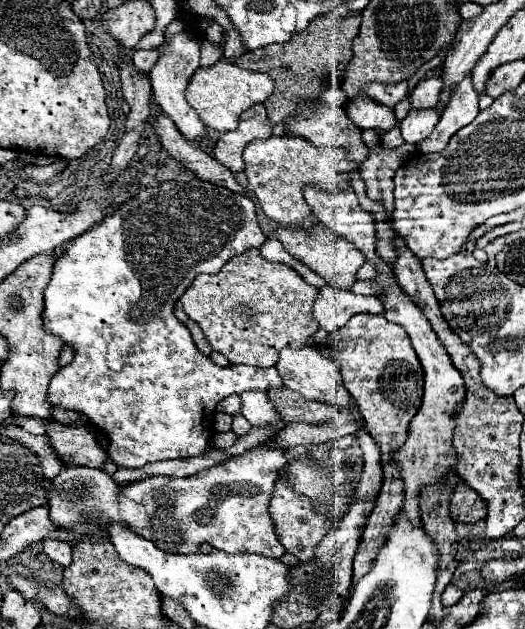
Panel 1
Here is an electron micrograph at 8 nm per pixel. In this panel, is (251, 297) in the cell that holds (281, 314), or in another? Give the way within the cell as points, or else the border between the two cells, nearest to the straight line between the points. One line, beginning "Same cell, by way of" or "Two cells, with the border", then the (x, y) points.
Same cell, by way of (265, 307)

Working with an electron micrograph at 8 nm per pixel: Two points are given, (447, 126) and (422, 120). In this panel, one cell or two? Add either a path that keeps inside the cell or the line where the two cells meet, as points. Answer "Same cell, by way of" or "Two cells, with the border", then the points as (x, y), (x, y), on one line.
Two cells, with the border (416, 147), (432, 133), (440, 120), (439, 114)

